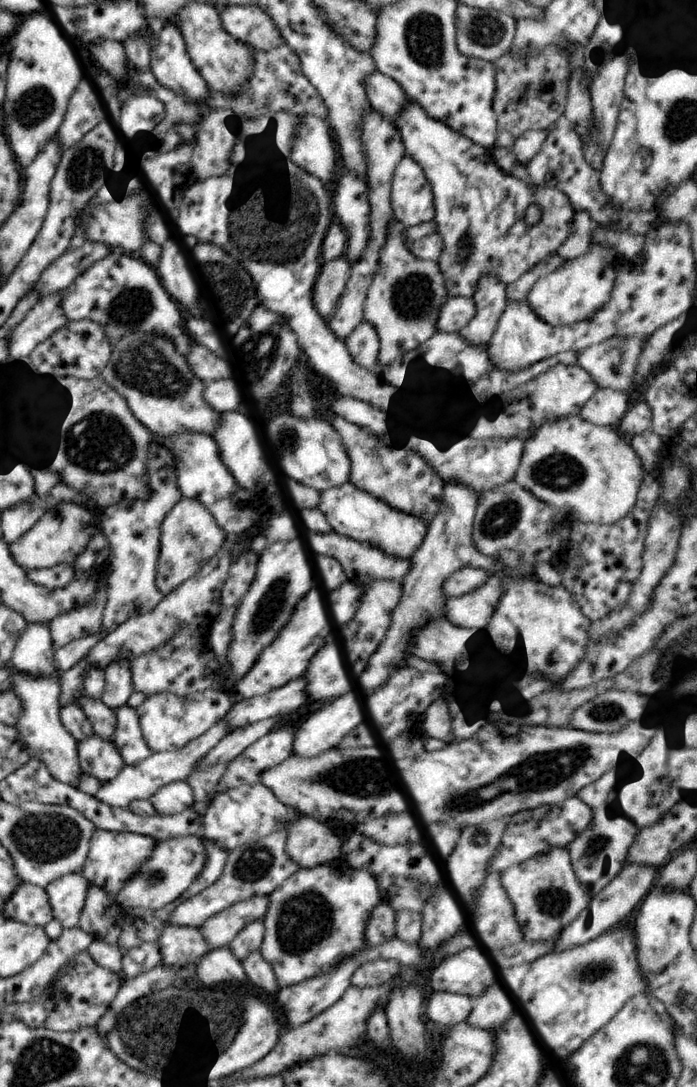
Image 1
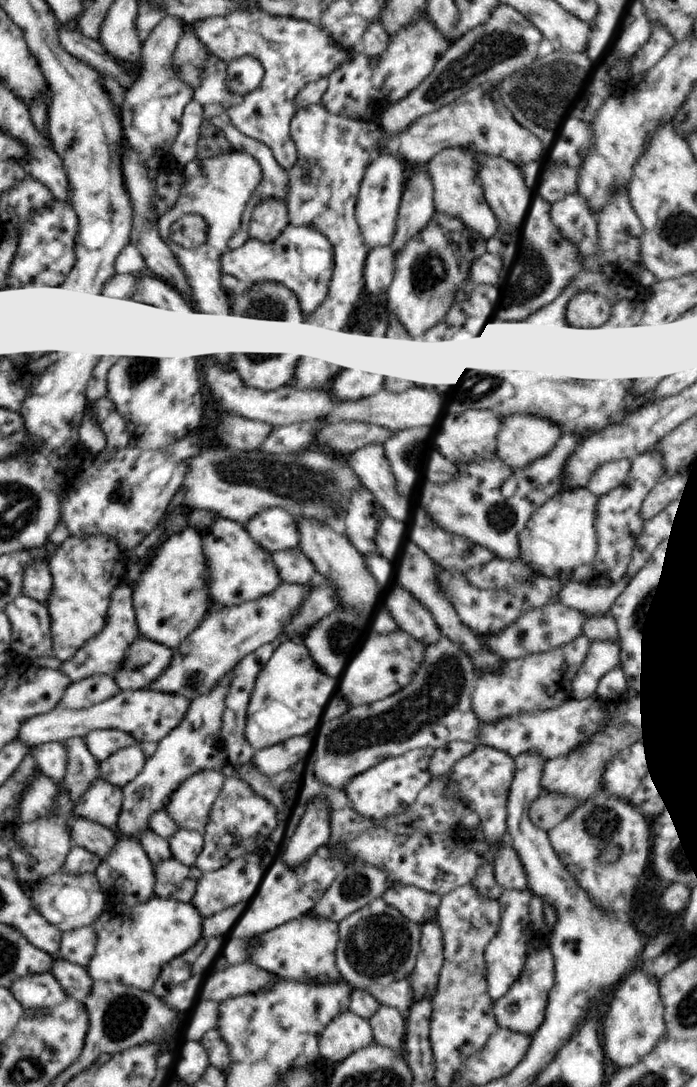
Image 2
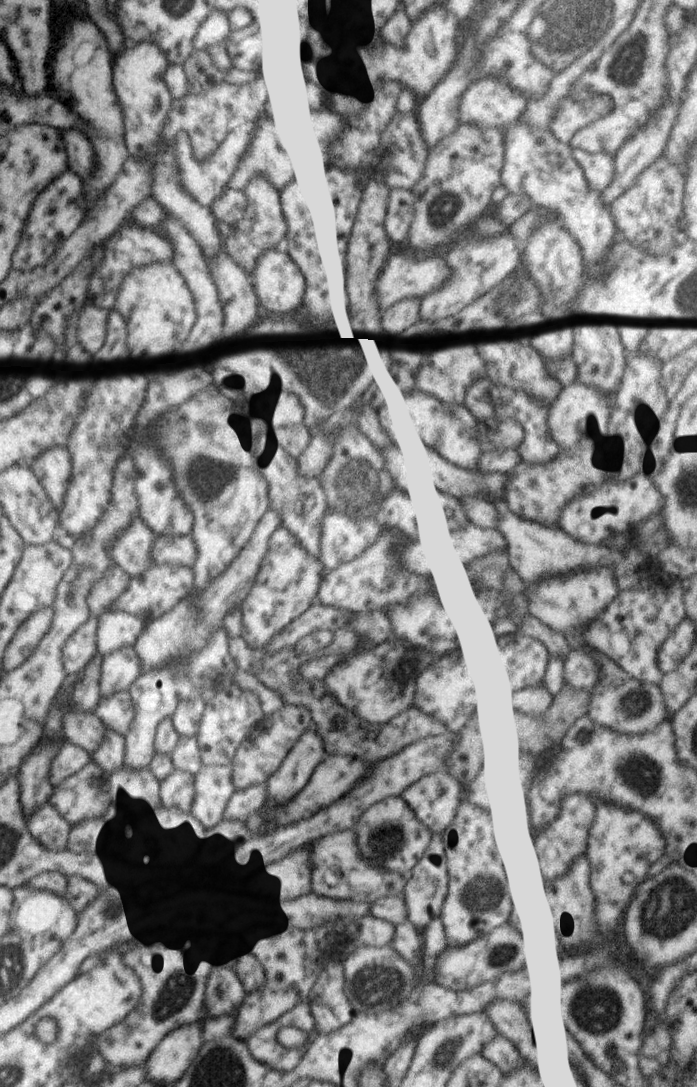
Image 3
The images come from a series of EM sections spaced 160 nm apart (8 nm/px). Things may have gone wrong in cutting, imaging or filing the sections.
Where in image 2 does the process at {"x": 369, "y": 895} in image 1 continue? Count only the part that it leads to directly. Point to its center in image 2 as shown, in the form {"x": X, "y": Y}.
{"x": 279, "y": 1031}

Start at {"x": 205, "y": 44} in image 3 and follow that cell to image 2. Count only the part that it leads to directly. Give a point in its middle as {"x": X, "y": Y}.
{"x": 214, "y": 90}

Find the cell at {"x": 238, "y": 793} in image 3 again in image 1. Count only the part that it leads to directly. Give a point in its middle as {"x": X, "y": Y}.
{"x": 177, "y": 863}

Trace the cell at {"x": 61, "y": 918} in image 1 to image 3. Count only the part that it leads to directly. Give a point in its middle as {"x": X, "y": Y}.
{"x": 91, "y": 836}

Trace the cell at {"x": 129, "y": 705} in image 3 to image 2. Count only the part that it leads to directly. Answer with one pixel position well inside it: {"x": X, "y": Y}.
{"x": 102, "y": 803}

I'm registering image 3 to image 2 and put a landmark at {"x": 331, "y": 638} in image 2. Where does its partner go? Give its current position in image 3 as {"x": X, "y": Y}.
{"x": 323, "y": 512}

